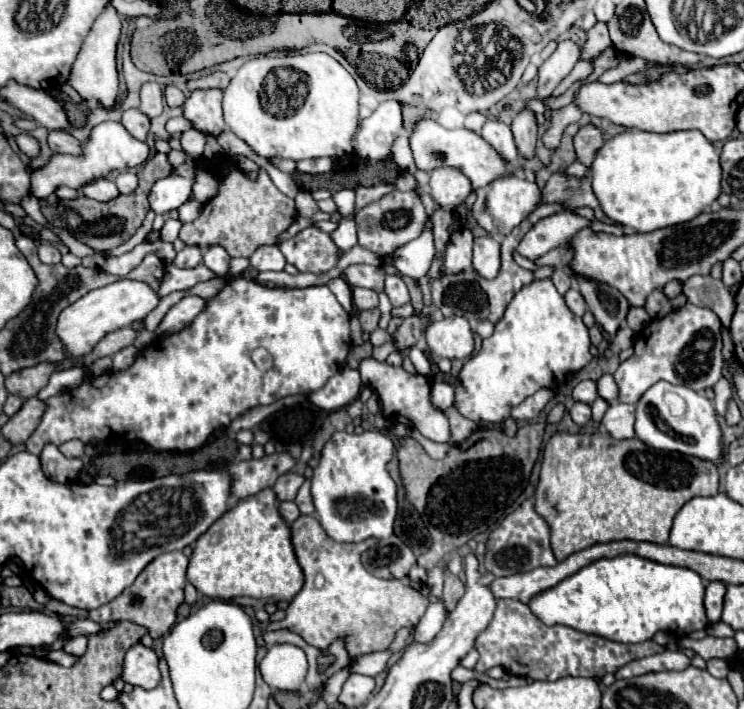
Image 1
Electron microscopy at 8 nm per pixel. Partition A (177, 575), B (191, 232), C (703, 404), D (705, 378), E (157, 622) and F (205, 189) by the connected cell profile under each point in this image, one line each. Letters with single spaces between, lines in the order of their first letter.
A E
B
C
D
F

